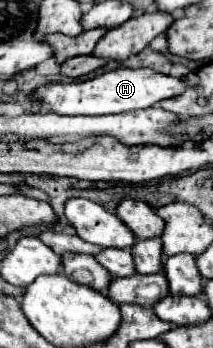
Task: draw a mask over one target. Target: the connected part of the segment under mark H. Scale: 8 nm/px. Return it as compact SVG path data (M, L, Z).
M114 69L102 75L96 75L92 79L80 81L80 83L52 83L36 91L36 97L42 103L48 103L54 113L60 115L114 115L124 111L136 111L136 109L148 109L156 103L178 97L186 89L194 89L196 85L190 83L184 77L172 77L164 75L152 69Z

